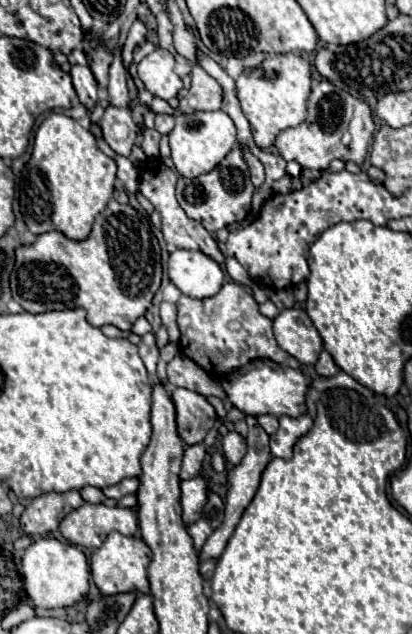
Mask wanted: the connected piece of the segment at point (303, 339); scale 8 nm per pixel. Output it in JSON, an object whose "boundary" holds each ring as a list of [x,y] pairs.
{"boundary":[[[304,308],[282,310],[274,318],[274,336],[278,346],[300,364],[316,364],[322,352],[322,338]]]}

